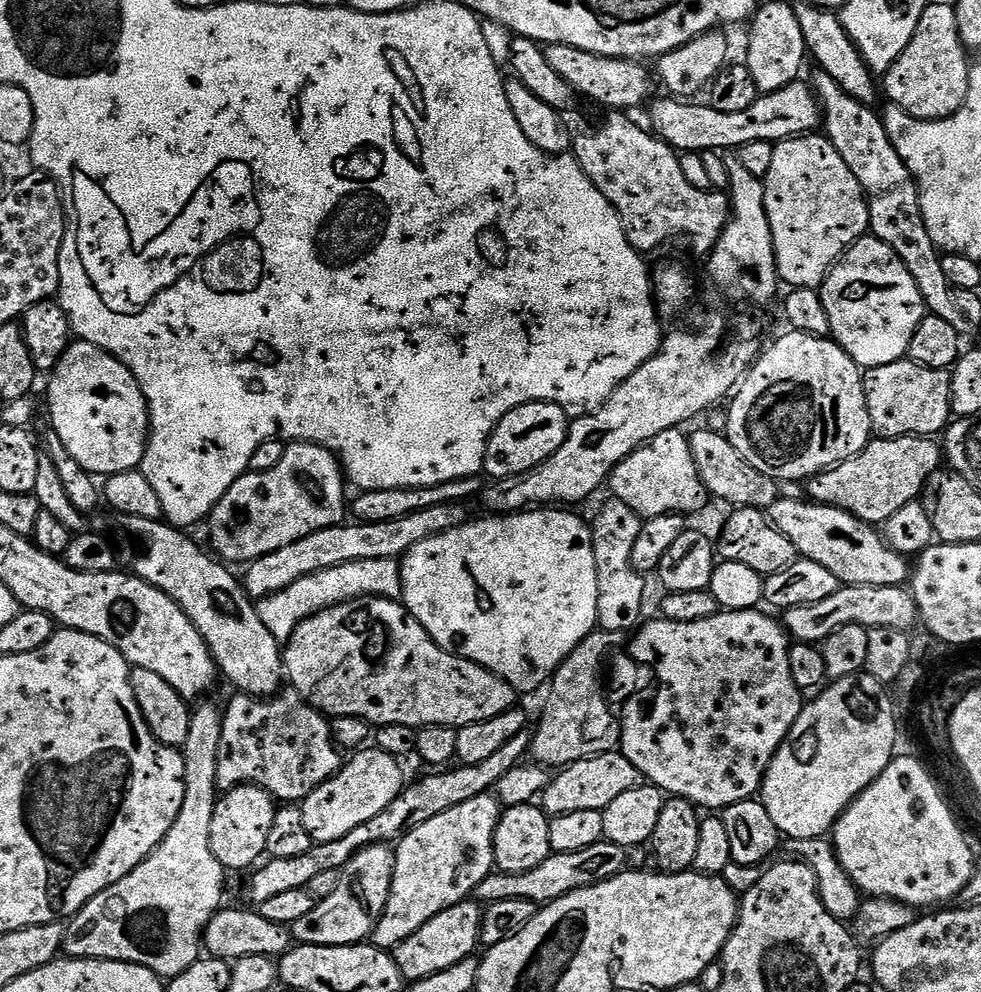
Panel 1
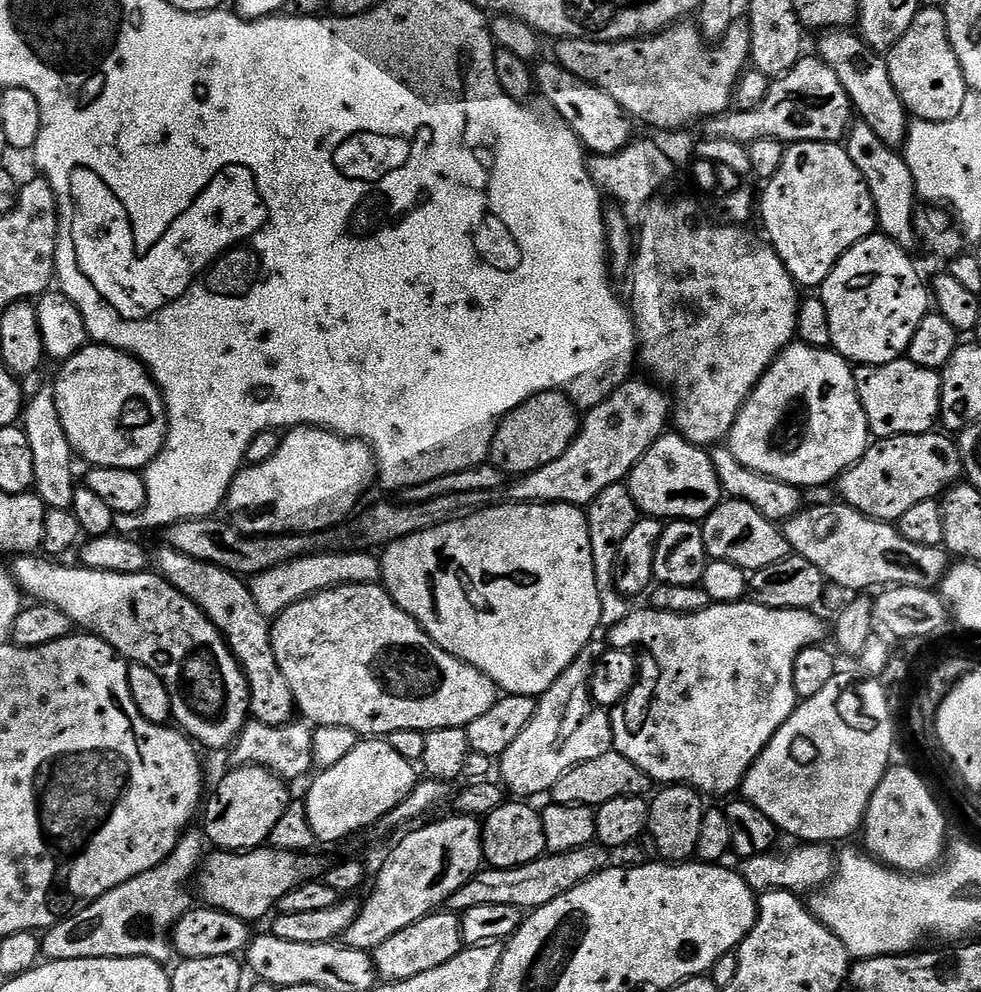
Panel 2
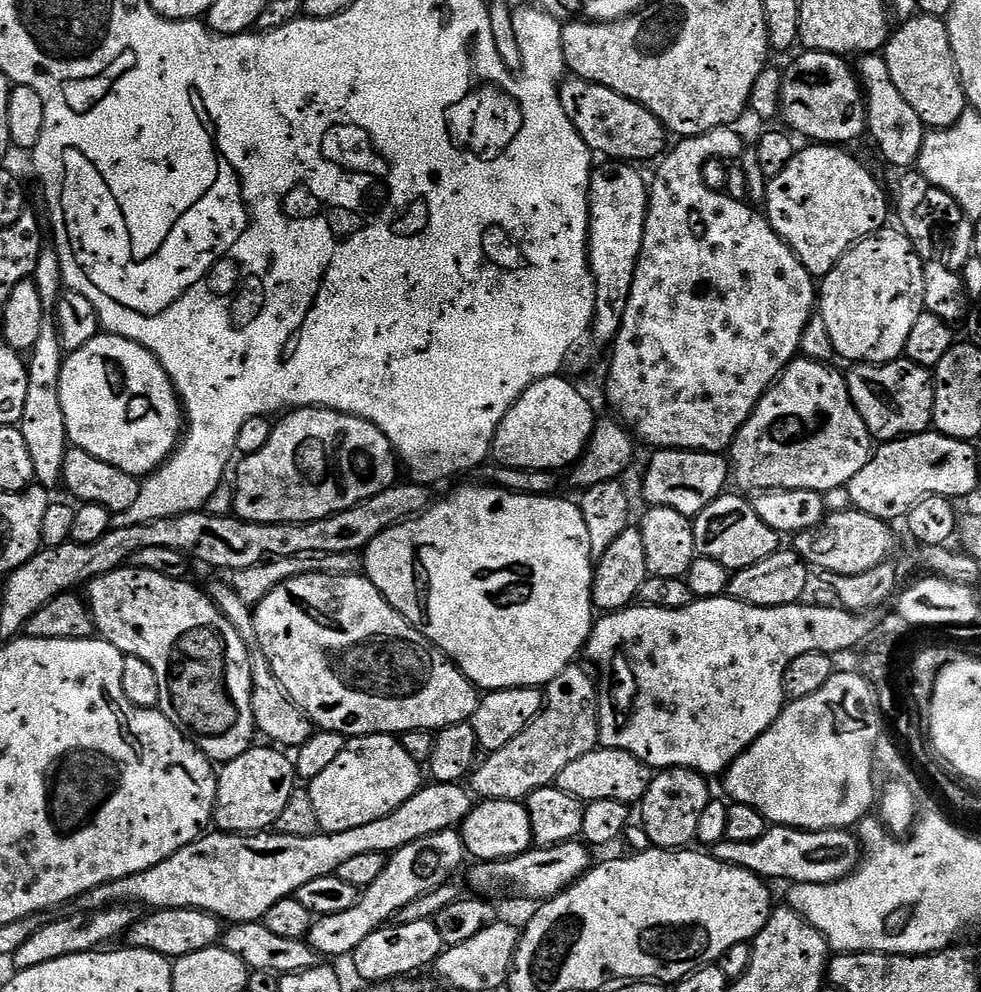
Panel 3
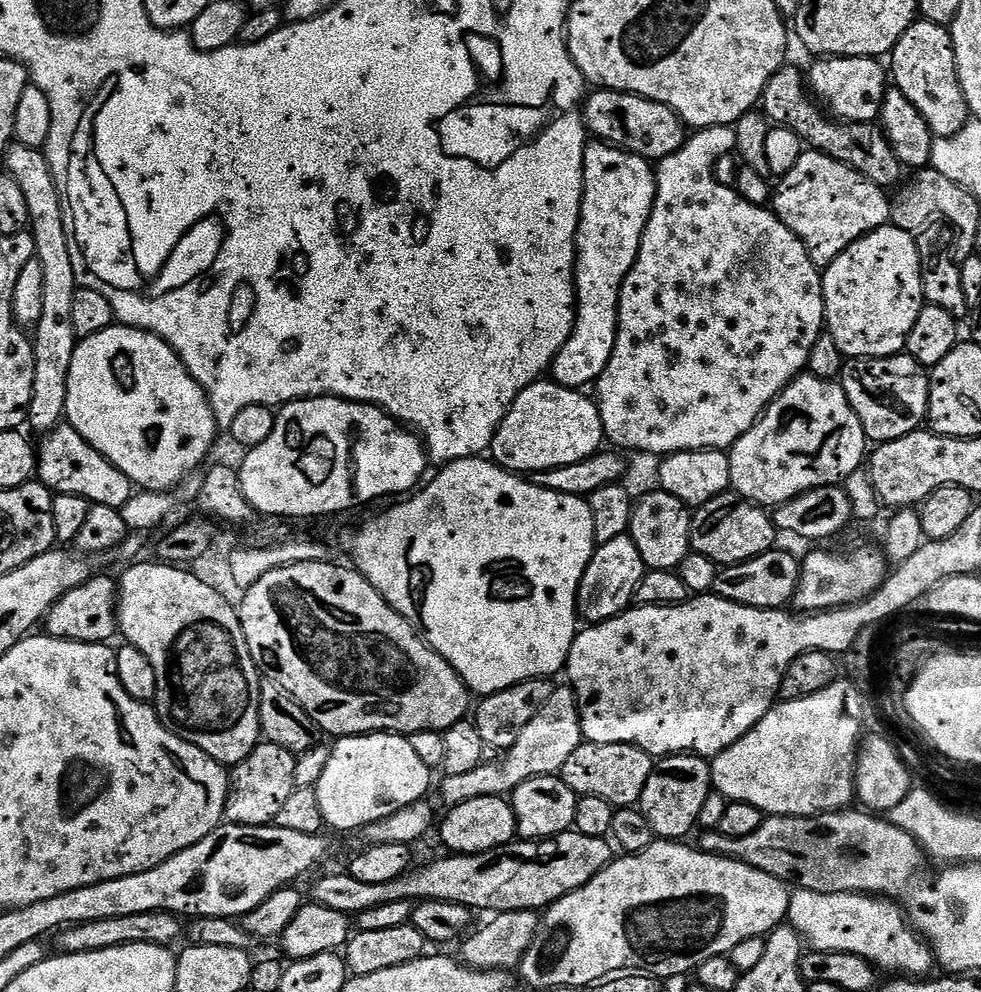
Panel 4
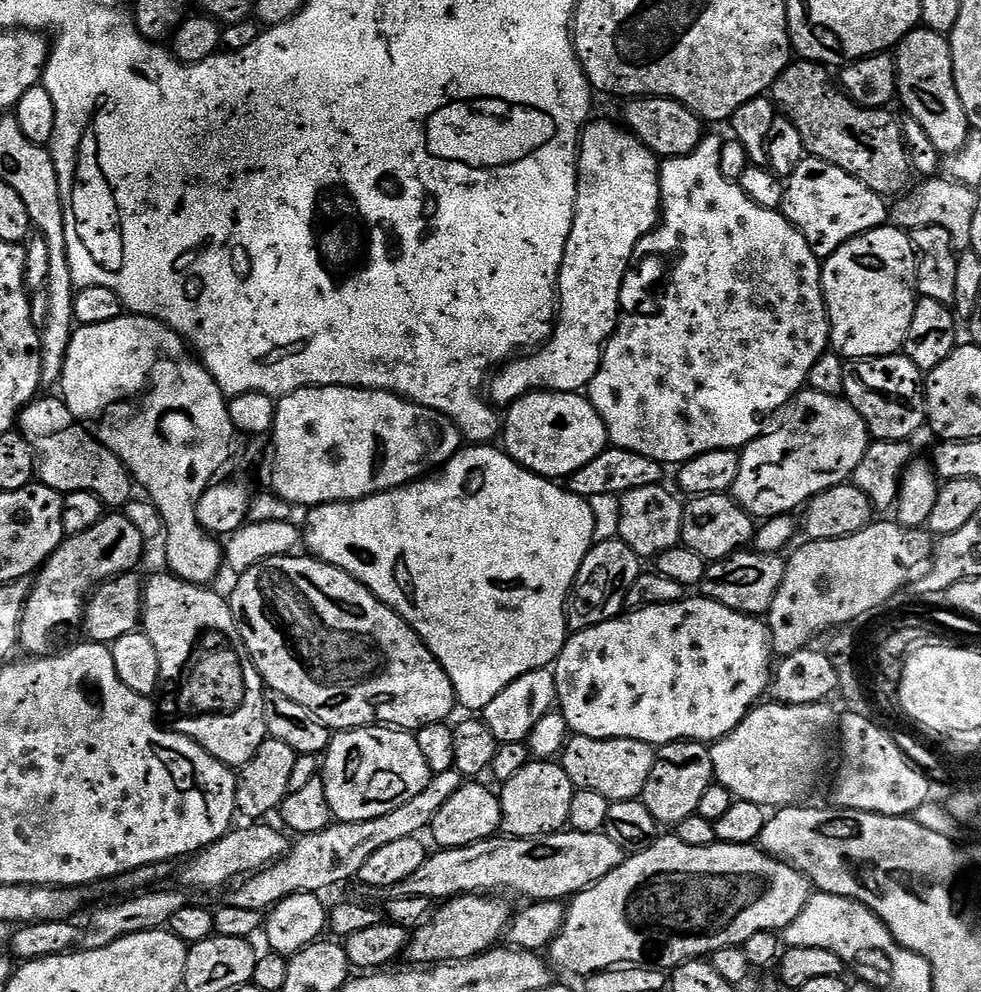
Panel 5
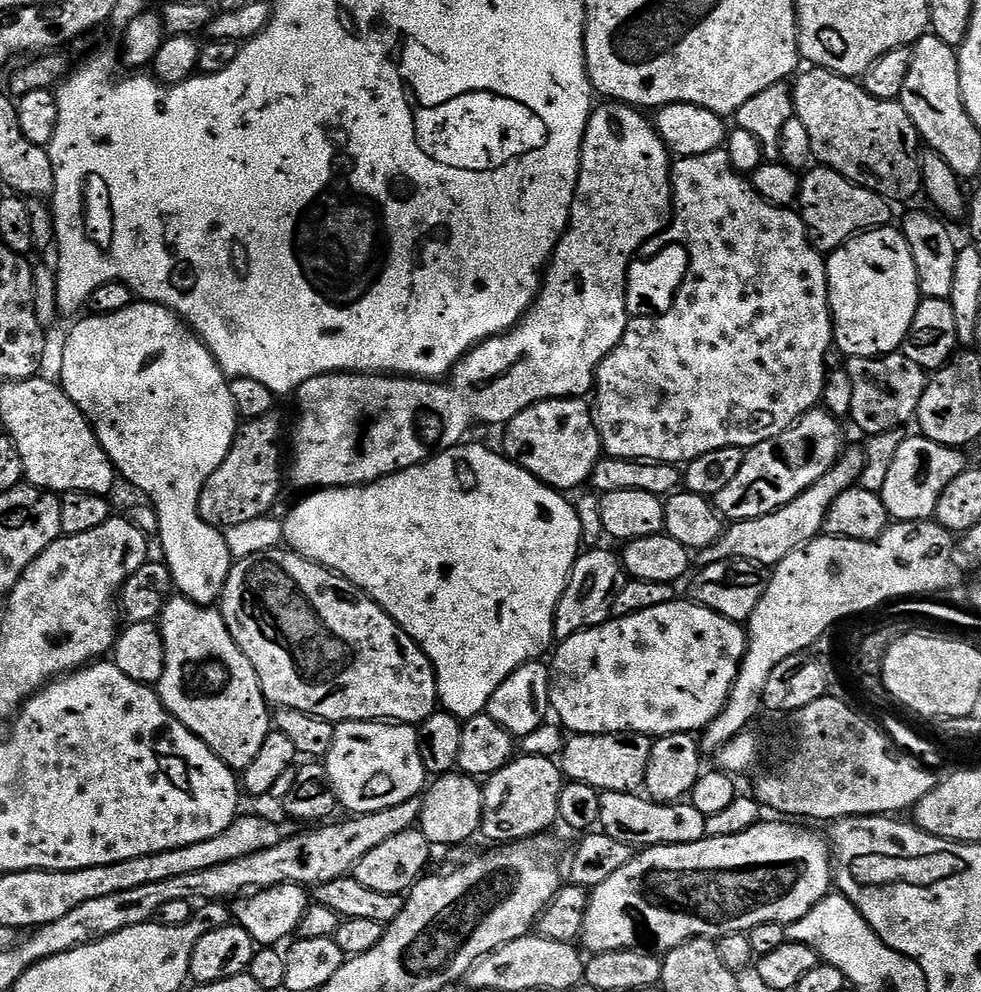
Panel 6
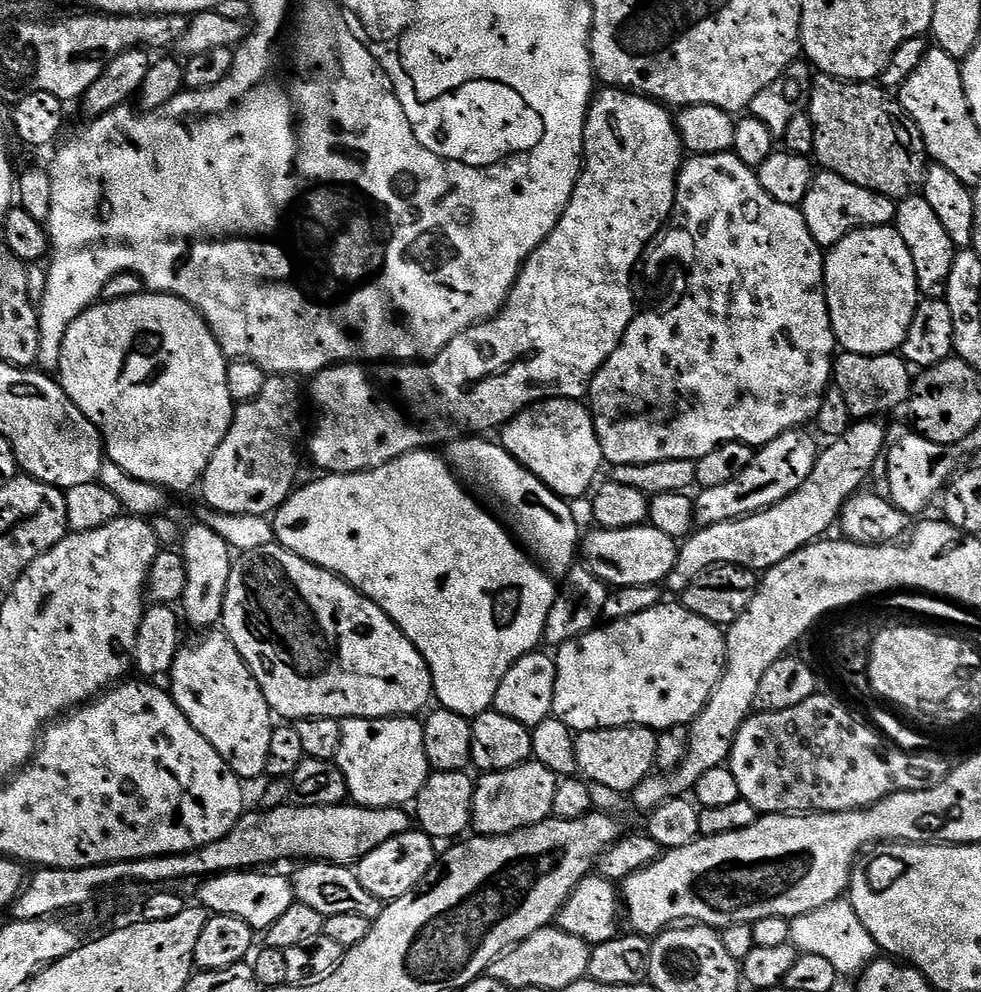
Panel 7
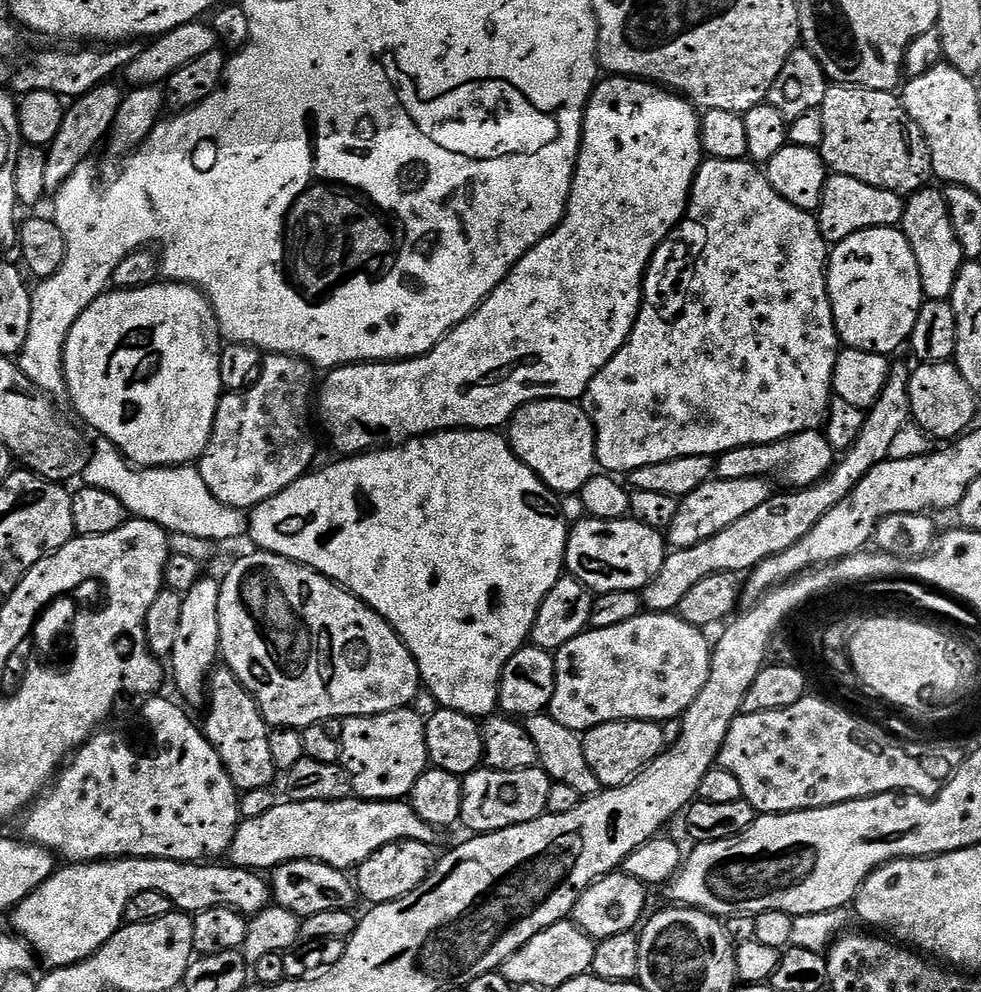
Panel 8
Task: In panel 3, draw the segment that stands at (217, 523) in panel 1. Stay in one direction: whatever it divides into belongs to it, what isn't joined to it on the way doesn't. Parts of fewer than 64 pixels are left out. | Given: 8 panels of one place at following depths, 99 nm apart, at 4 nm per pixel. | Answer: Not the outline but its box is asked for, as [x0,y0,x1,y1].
[234,408,398,524]

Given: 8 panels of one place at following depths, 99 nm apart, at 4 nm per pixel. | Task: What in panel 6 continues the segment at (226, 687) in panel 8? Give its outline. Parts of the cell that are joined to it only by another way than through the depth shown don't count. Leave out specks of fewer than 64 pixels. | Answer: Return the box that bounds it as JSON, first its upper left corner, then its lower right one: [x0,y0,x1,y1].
[158,594,274,770]

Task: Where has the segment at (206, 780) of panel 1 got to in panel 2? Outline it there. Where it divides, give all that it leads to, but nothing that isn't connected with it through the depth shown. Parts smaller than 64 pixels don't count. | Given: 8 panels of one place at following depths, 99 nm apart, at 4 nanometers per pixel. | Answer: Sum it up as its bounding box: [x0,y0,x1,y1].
[42,830,206,962]

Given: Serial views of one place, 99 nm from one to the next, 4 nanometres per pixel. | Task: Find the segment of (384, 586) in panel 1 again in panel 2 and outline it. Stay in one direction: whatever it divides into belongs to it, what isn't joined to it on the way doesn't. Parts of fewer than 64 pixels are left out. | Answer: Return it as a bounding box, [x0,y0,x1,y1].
[250,554,381,618]

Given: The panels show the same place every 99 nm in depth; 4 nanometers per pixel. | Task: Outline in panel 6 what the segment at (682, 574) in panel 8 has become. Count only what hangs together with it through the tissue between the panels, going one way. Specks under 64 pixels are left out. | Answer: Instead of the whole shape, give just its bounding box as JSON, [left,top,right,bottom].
[699,446,865,568]

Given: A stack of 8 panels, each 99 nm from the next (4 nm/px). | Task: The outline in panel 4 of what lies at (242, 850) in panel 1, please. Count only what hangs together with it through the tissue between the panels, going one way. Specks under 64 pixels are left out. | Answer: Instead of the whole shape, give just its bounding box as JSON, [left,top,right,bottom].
[224,742,297,826]

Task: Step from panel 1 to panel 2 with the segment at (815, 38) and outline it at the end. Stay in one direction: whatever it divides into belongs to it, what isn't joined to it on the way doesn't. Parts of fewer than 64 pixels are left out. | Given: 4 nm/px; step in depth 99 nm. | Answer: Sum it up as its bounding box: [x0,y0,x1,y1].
[815,28,910,149]

